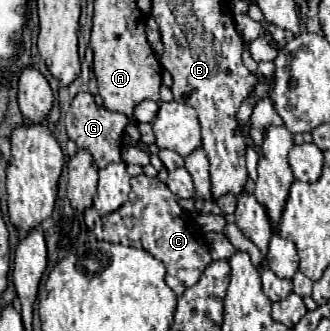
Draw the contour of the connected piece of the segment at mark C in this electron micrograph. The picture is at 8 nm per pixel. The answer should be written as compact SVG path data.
M137 175L131 179L129 201L115 213L101 217L101 221L95 225L93 231L95 231L95 237L101 241L143 247L151 255L155 255L159 261L163 261L167 267L165 283L177 295L181 295L187 287L193 287L199 281L203 267L211 263L207 241L203 233L199 233L197 223L177 205L177 197L171 195L167 185L147 175Z

